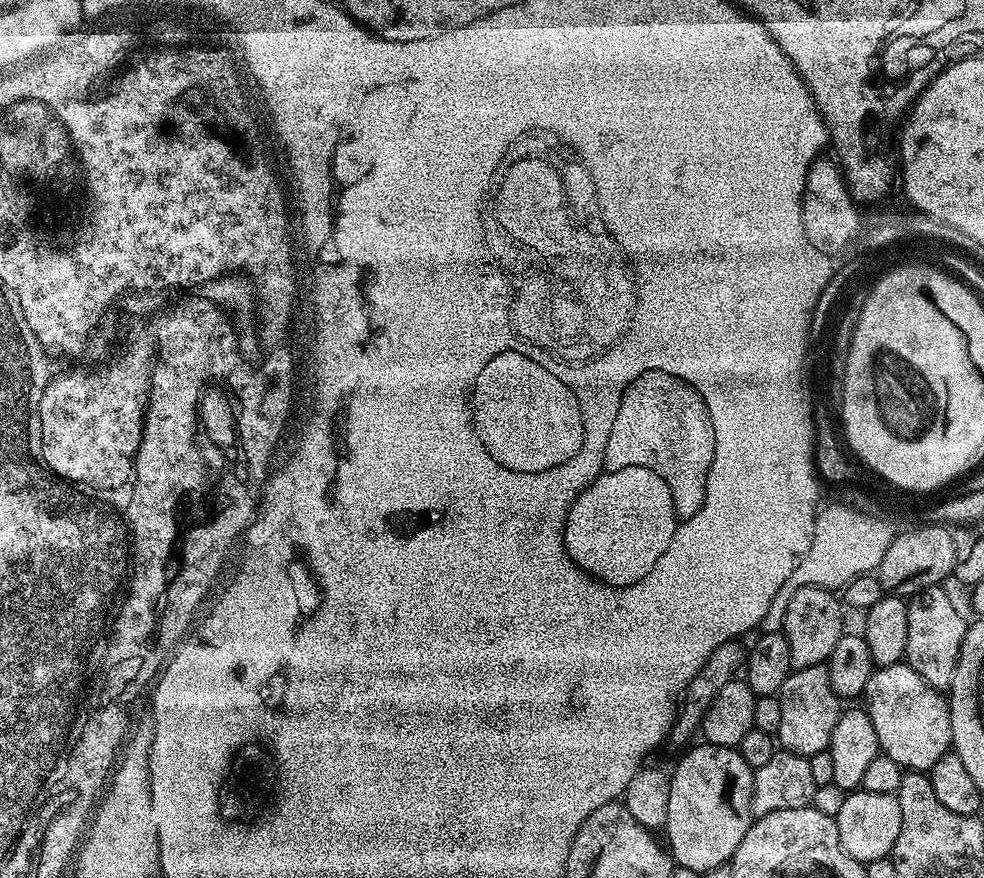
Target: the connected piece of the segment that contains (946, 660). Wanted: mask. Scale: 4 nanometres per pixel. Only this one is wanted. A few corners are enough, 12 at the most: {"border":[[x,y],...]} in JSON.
{"border":[[949,591],[907,601],[904,660],[951,689],[968,624]]}

